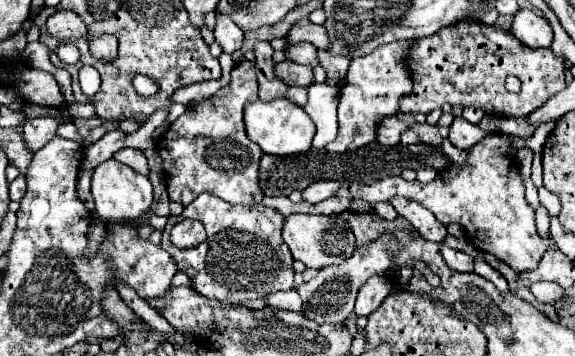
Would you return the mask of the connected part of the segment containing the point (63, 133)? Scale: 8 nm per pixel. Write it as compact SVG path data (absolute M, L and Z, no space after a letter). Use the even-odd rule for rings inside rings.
M62 123L58 129L56 129L56 133L60 135L60 137L66 137L66 139L74 139L74 141L80 141L80 145L88 145L84 139L82 139L82 135L78 133L78 129L76 129L76 125L74 123Z

